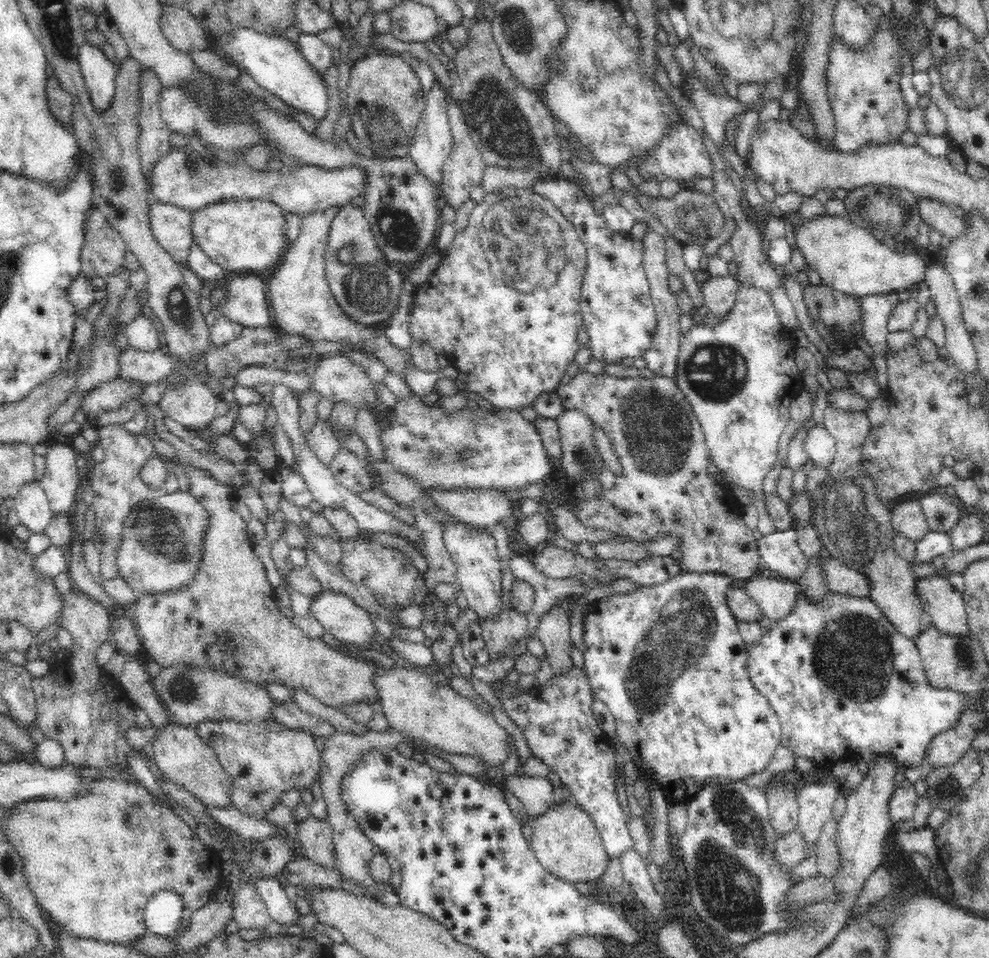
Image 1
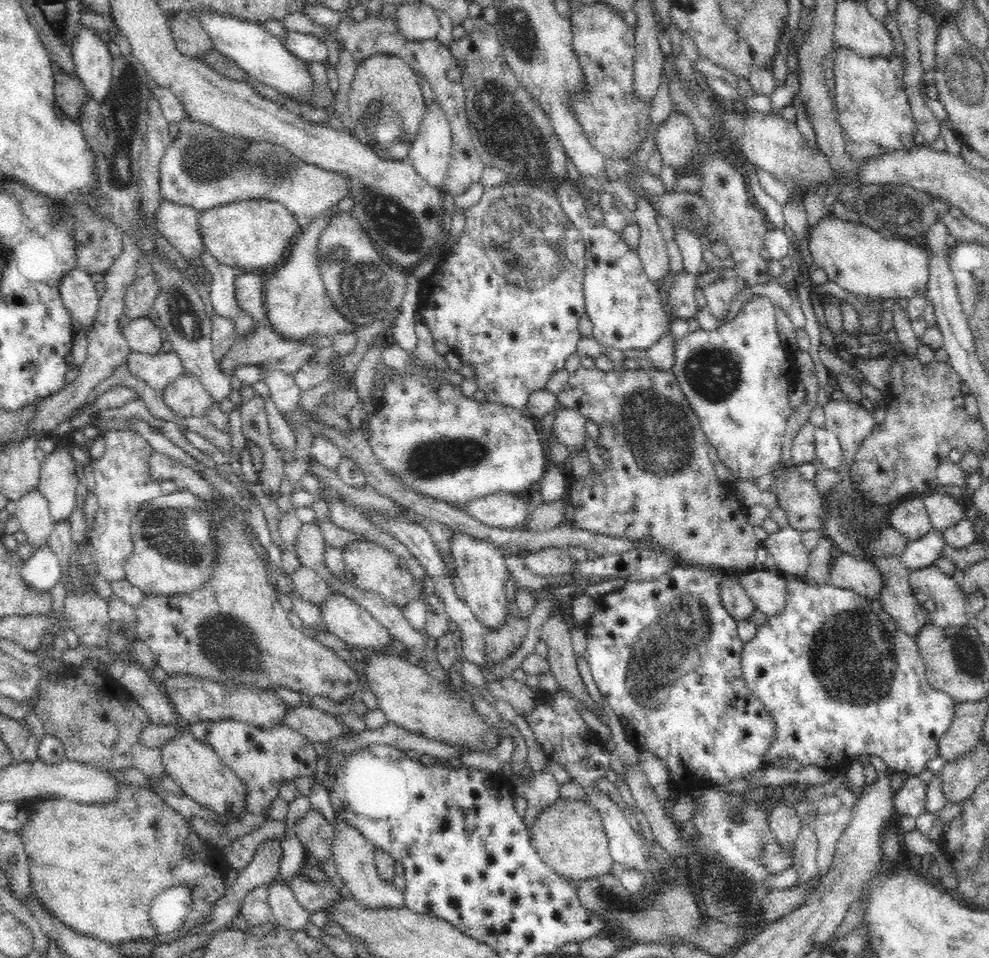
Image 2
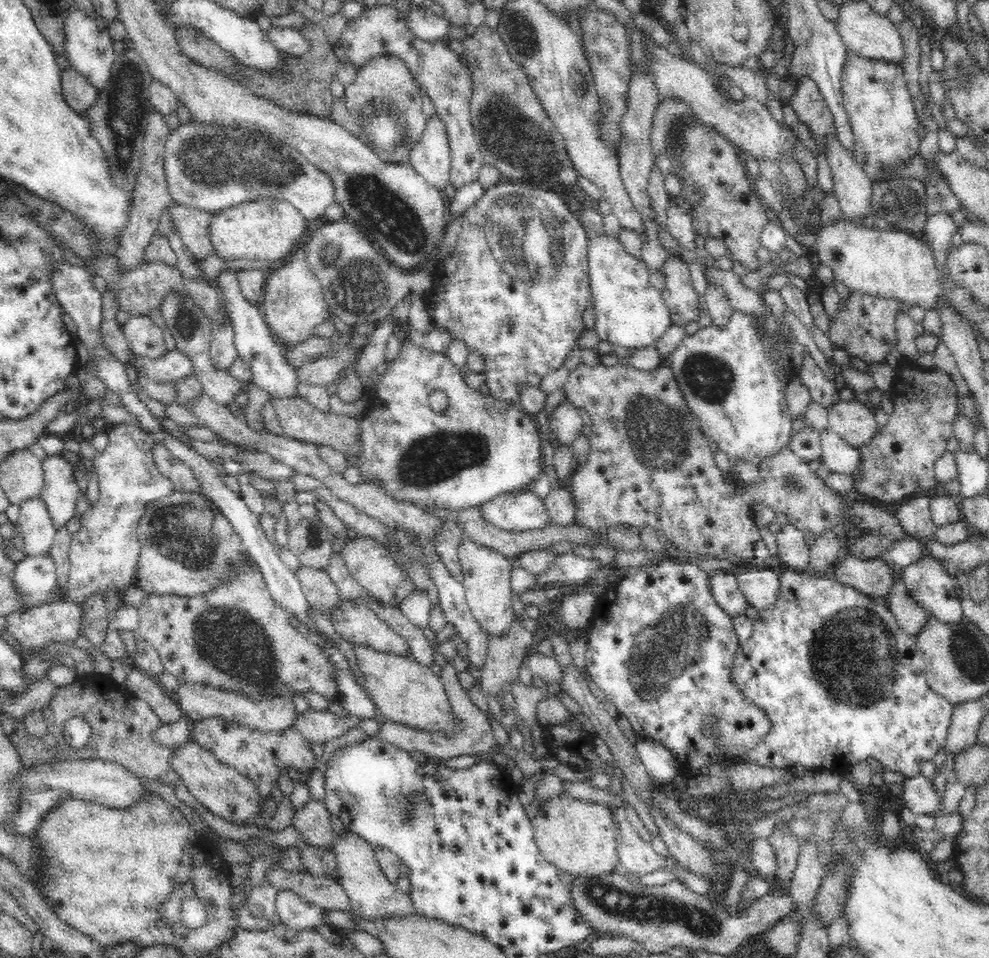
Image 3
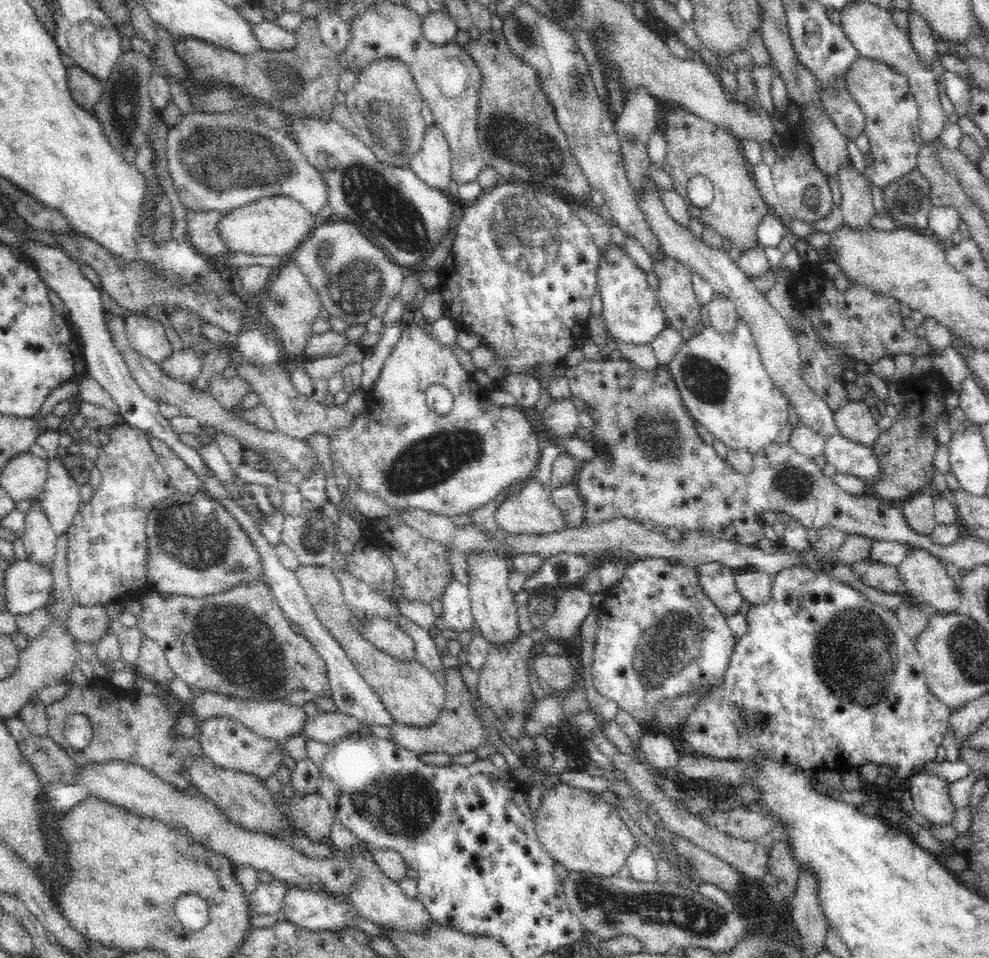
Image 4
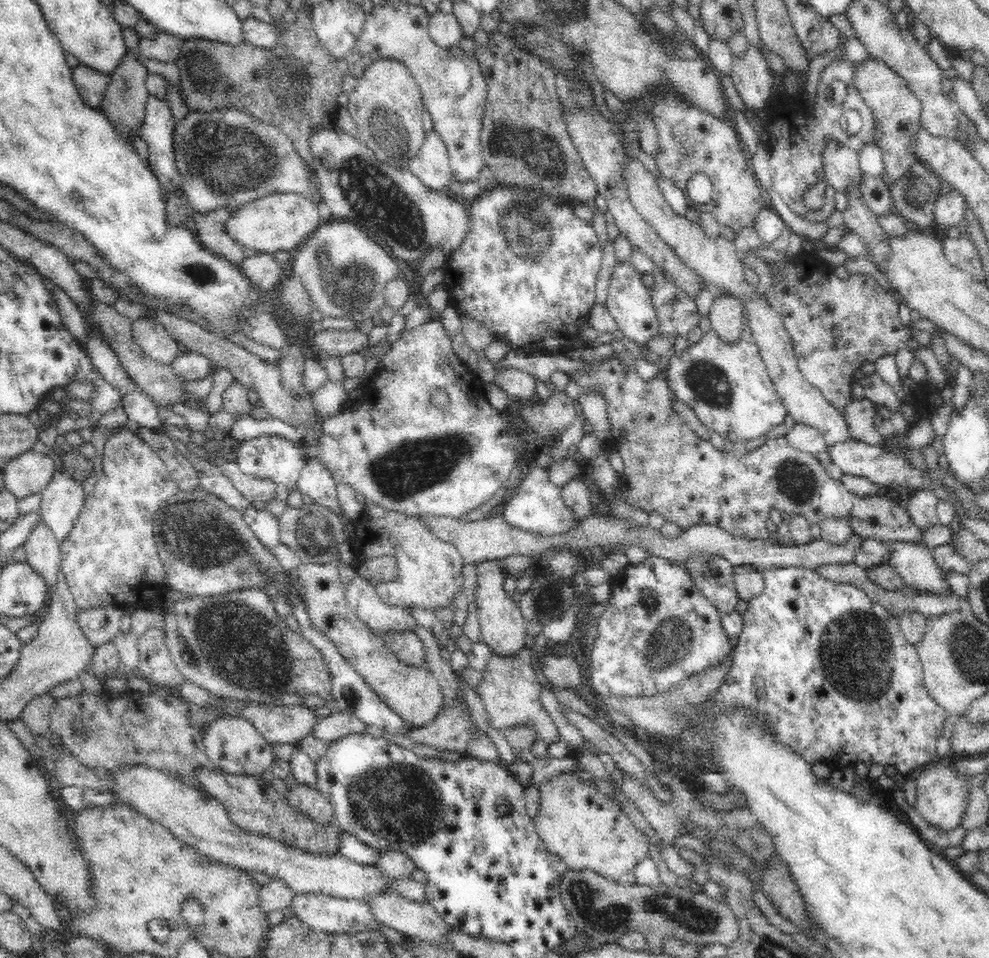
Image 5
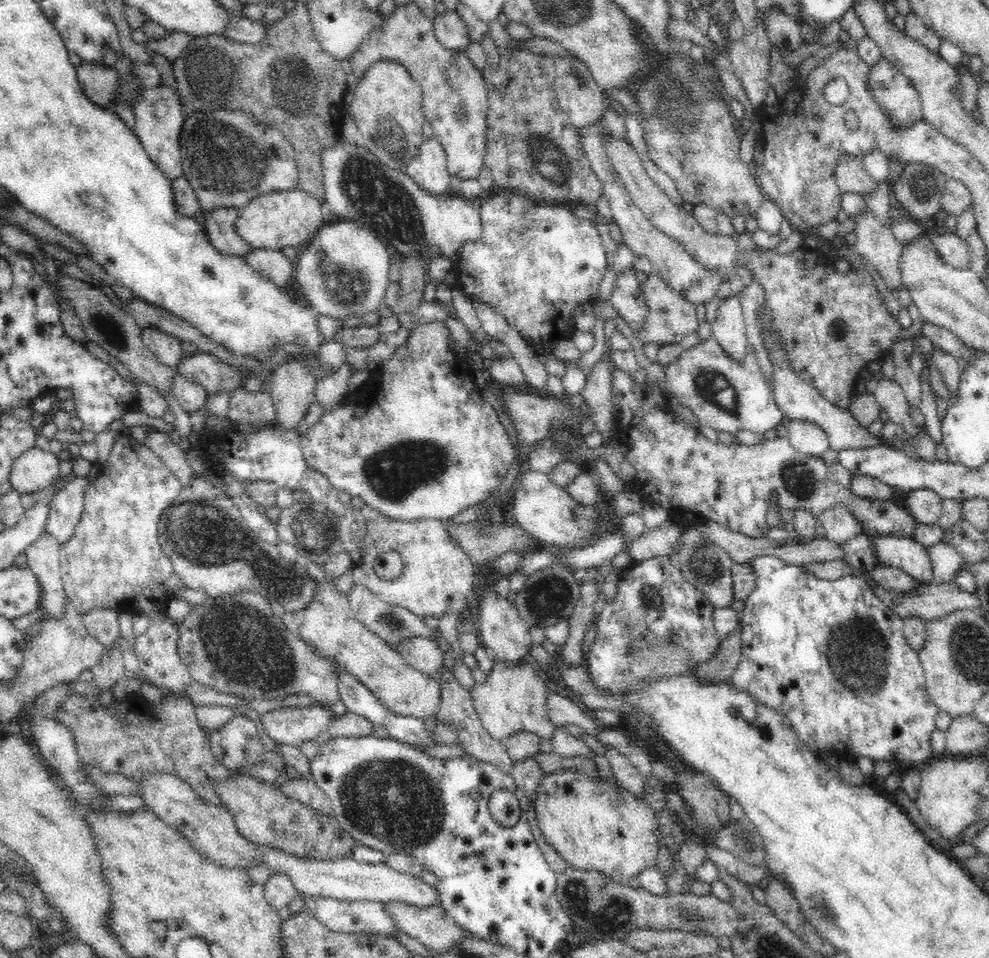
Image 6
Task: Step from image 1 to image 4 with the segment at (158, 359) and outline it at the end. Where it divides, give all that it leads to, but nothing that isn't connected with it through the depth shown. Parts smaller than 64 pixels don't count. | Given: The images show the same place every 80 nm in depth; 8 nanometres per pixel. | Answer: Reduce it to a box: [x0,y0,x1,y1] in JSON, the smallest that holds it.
[158,348,203,383]

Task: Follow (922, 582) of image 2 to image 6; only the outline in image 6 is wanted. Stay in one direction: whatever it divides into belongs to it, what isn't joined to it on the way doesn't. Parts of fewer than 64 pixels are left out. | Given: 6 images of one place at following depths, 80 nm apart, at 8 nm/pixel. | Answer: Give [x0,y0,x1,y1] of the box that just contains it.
[869,534,934,584]

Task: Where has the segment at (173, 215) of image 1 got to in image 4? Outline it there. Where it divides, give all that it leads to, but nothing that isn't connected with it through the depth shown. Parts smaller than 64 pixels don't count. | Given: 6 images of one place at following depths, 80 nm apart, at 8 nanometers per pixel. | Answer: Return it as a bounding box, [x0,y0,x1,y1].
[186,210,233,257]

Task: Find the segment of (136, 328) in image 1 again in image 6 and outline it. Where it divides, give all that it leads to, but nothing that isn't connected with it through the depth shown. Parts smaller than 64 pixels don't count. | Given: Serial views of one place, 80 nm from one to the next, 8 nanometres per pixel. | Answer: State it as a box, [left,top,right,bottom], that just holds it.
[141,327,184,367]

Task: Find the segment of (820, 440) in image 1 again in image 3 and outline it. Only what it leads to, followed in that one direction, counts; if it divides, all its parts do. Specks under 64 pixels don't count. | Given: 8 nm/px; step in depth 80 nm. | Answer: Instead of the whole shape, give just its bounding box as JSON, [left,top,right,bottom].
[819,430,863,473]

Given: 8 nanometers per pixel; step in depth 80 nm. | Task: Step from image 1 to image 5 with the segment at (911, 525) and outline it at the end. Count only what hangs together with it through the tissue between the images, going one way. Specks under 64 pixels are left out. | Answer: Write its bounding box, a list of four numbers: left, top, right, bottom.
[903,490,939,531]

